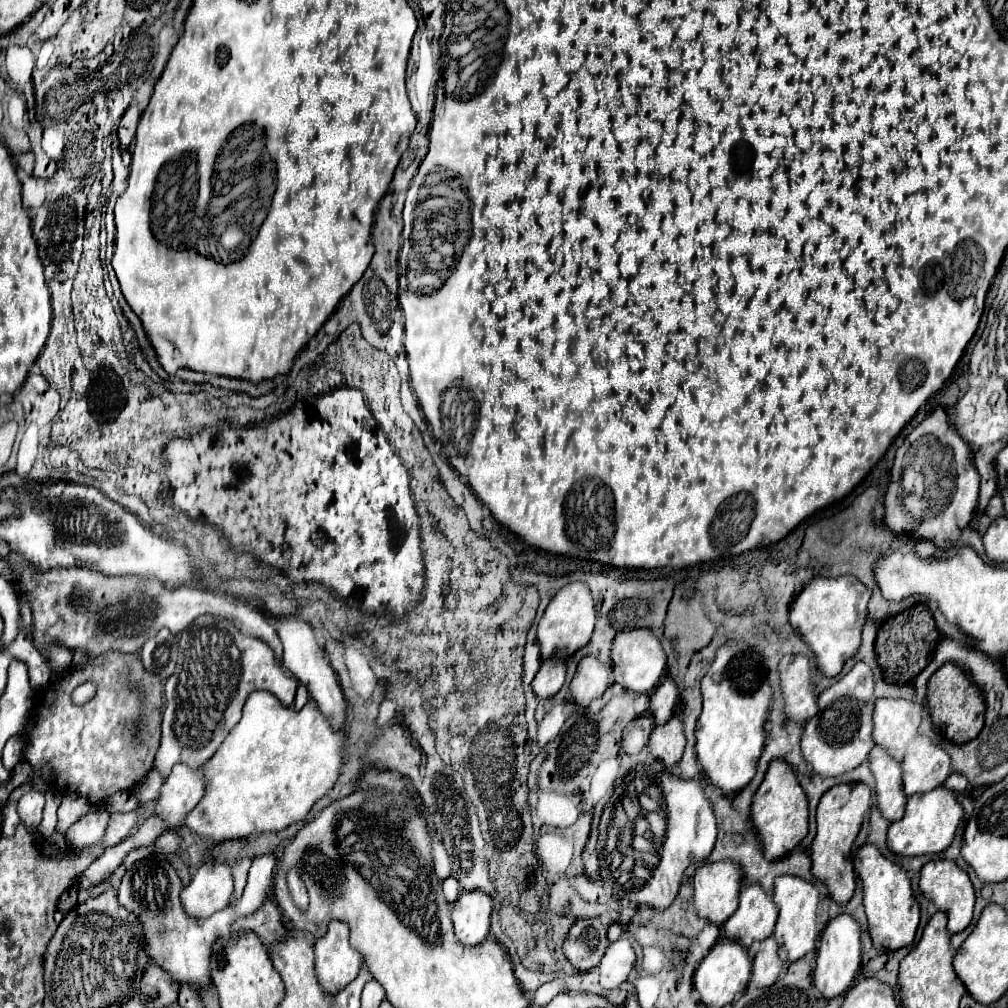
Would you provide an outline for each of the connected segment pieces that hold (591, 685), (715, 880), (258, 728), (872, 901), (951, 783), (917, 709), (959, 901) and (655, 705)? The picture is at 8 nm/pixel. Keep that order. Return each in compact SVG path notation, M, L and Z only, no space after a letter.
M588 655L578 663L570 683L570 699L588 707L590 701L602 695L608 685L612 685L612 667L606 667L596 657Z
M736 861L704 863L694 877L694 907L700 917L722 925L736 909L742 887L742 869Z
M268 691L250 693L242 719L202 767L206 793L186 815L184 825L200 837L224 841L278 833L302 821L312 805L334 787L346 763L348 727L348 719L342 729L334 727L312 699L304 709L294 711Z
M866 843L858 849L854 857L854 869L864 883L864 907L874 947L888 951L908 947L914 941L920 923L920 905L914 899L906 871L898 863L884 859L882 853L872 843Z
M952 773L952 777L948 777L948 781L944 781L944 787L952 789L952 791L956 791L956 793L964 791L966 785L968 785L968 781L966 781L966 777L960 775L960 773Z
M876 699L874 707L874 731L876 745L886 747L888 753L902 761L908 745L918 737L922 721L922 707L908 699Z
M938 859L938 861L928 861L922 871L920 871L920 891L940 909L948 915L948 931L950 933L960 933L964 931L970 921L972 921L972 909L974 909L974 889L970 883L970 877L964 869L960 869L954 861L948 859Z
M668 675L662 677L650 695L650 715L654 717L656 725L664 725L672 717L678 695L680 695L680 691L678 691L676 683Z

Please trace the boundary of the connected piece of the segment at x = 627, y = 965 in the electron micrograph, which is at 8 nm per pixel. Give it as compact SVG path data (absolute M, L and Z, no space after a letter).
M620 937L618 941L610 943L606 949L606 955L598 965L600 985L604 989L614 989L620 983L624 983L634 967L634 961L636 961L636 953L628 937Z

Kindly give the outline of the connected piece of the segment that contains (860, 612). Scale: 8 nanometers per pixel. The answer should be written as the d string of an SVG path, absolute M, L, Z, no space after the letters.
M850 575L814 577L796 597L790 609L790 625L802 635L816 655L818 669L826 677L842 671L842 665L852 659L860 647L860 633L866 621L866 605L872 591Z

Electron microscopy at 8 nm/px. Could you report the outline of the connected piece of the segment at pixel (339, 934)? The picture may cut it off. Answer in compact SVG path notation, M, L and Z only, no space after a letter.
M330 921L328 929L314 943L316 977L326 993L340 993L356 979L362 955L348 941L350 929L342 921Z

